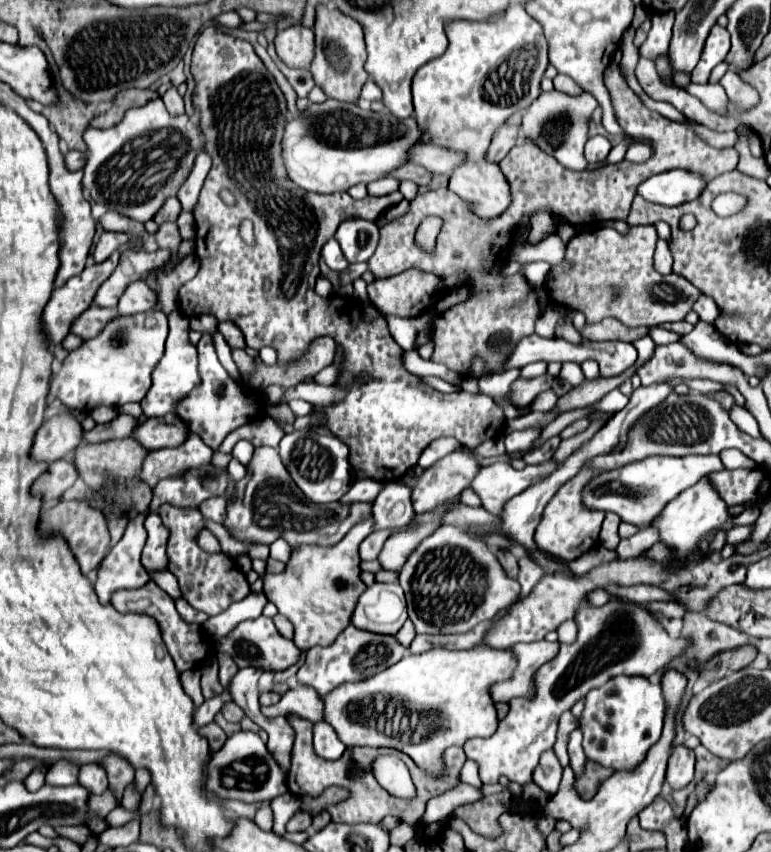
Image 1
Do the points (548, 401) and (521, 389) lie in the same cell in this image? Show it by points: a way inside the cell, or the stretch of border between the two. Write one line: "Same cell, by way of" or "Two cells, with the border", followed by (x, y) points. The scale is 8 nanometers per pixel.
Two cells, with the border (530, 406), (531, 403), (534, 401), (534, 398), (536, 398), (536, 396), (538, 396), (540, 392), (543, 392), (544, 390), (549, 390), (552, 387)

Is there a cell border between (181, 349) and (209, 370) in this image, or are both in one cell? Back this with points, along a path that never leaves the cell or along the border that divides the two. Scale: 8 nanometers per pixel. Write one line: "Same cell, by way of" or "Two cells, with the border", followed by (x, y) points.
Two cells, with the border (177, 414), (179, 401), (186, 398), (195, 387), (201, 384), (196, 346)

